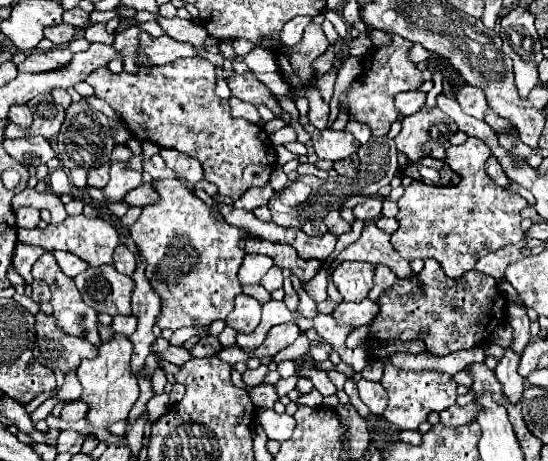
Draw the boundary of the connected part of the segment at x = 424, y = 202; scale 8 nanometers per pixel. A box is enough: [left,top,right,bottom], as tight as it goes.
[390,137,528,277]

